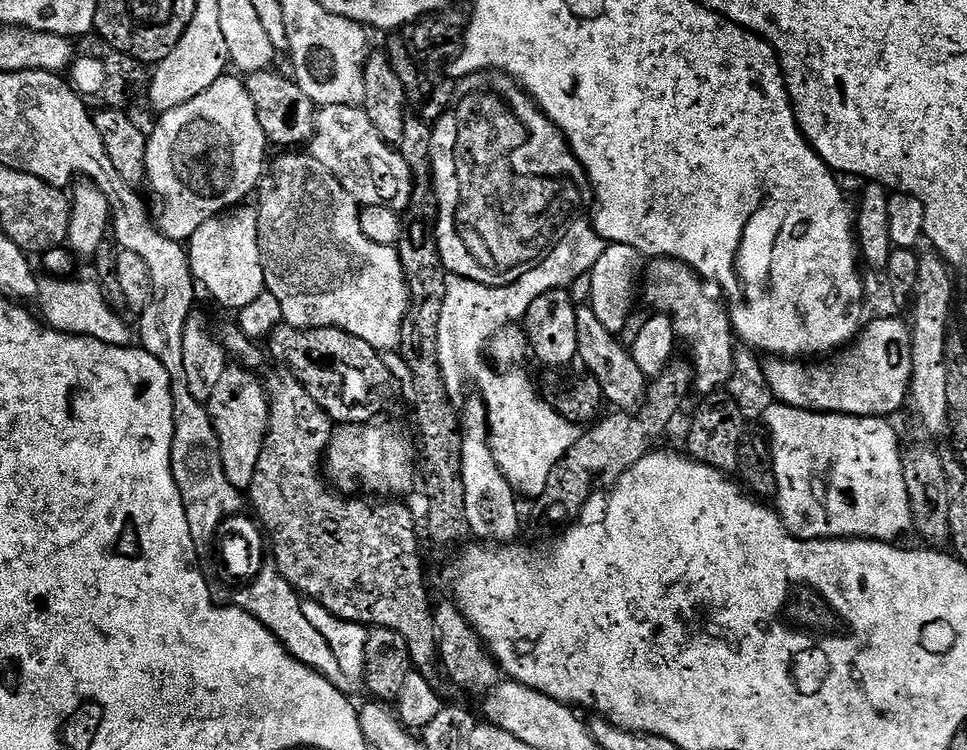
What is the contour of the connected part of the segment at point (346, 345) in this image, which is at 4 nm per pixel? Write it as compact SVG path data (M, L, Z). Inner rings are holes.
M277 325L266 337L268 352L283 369L302 382L333 423L366 424L375 421L390 398L392 374L379 349L337 328L295 328Z

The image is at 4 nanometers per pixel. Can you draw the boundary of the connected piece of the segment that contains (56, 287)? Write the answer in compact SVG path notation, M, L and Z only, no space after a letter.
M44 278L39 281L38 303L44 311L47 327L57 332L69 332L71 336L89 336L98 342L113 344L119 348L131 345L134 332L124 325L124 320L108 305L104 292L88 280L75 278Z

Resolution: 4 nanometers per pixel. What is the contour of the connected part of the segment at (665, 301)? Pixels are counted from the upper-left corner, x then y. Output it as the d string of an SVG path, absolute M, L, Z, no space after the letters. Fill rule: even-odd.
M668 256L649 259L642 272L643 299L645 296L657 313L667 313L671 316L677 337L684 342L696 340L696 344L704 344L704 340L708 340L708 344L728 344L728 338L734 333L725 301L719 300L720 295L721 289L715 283L705 280L690 265L680 260L671 260Z

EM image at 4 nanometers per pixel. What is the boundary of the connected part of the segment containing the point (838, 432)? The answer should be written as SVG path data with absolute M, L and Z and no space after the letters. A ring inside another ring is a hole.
M772 403L762 417L763 427L770 437L772 457L774 458L776 480L776 508L789 534L802 541L865 538L868 540L882 540L885 542L899 541L903 532L912 532L912 510L908 507L908 491L904 477L904 462L902 447L896 432L891 428L887 419L878 416L841 416L834 412L810 412L807 408L792 408L788 404Z

